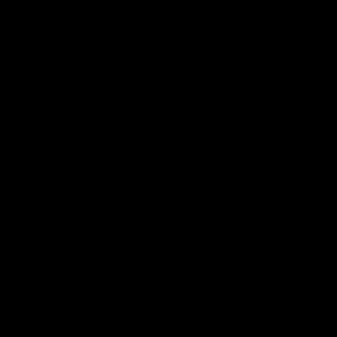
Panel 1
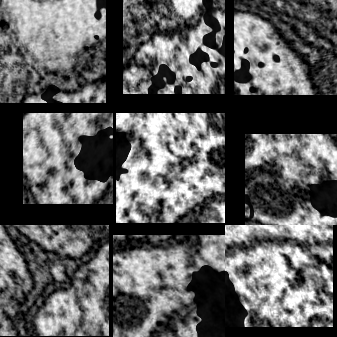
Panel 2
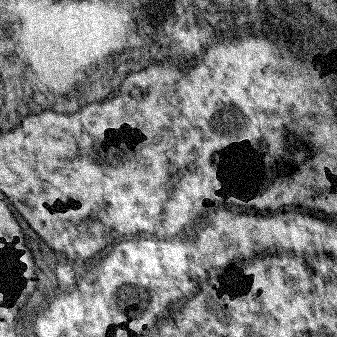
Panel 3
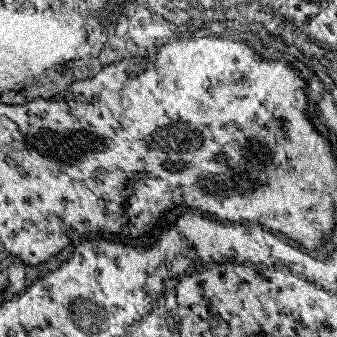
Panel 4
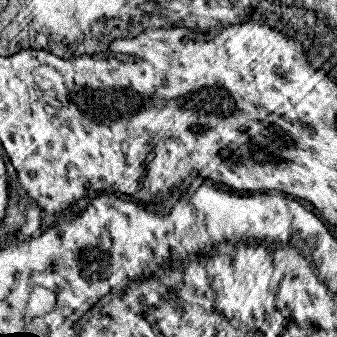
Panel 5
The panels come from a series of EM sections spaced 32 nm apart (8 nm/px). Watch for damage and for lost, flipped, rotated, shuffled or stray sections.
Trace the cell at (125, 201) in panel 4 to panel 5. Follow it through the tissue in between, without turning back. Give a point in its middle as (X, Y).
(239, 104)

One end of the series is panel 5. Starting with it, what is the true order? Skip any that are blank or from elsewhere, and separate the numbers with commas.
5, 4, 3, 2

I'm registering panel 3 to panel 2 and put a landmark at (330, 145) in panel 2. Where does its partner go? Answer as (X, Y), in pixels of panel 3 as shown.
(319, 120)

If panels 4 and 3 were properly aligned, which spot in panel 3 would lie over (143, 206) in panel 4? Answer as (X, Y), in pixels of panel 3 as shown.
(182, 208)

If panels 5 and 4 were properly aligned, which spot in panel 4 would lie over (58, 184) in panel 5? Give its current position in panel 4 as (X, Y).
(40, 239)

